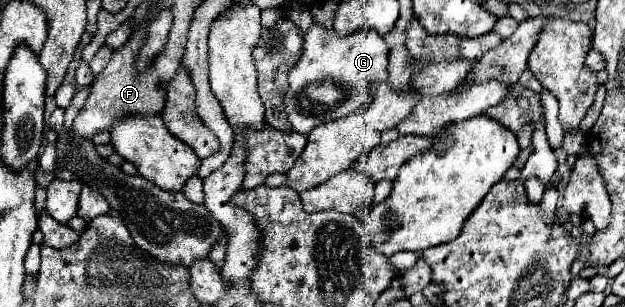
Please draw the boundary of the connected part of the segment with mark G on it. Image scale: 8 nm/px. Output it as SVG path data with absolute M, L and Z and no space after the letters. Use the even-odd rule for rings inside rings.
M314 23L304 35L302 57L288 75L290 87L284 97L288 121L294 131L308 135L316 125L366 109L376 95L378 83L388 81L388 77L388 46L376 29L364 27L352 35L338 37L334 29L324 29ZM332 85L340 91L340 95L332 97L332 105L326 105L320 101L318 89Z

